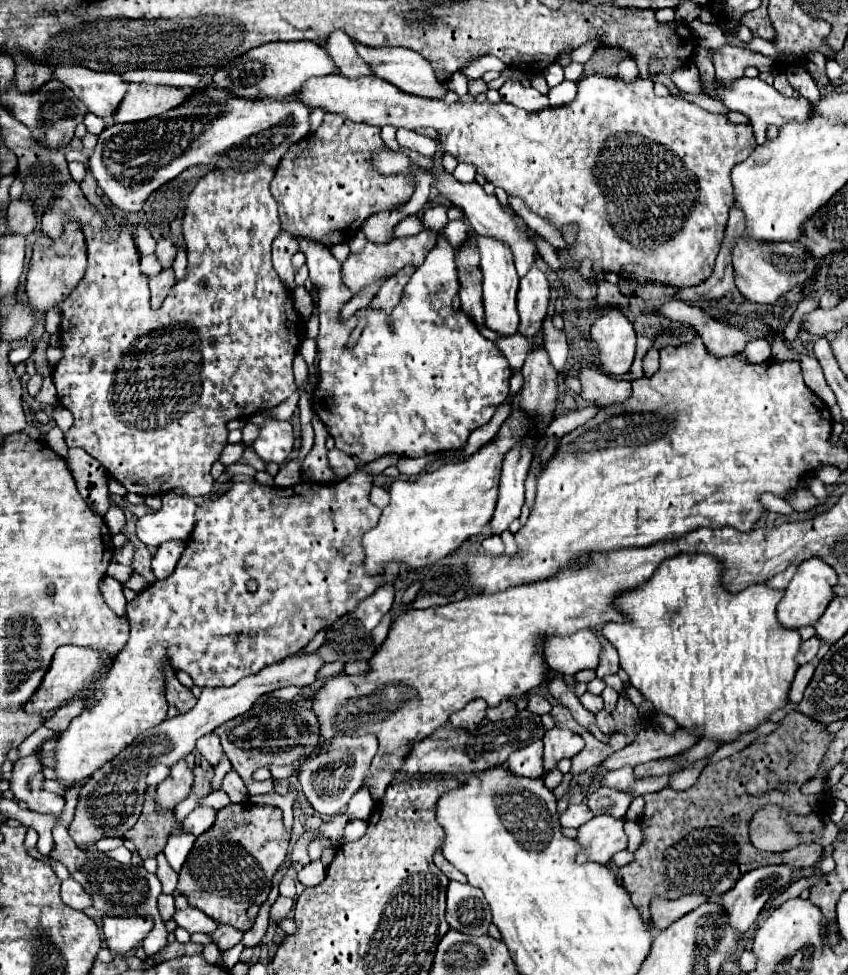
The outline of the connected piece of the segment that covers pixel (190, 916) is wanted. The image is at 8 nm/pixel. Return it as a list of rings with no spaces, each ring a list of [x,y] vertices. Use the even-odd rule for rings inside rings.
[[[189,906],[185,910],[175,910],[173,920],[177,922],[177,926],[185,928],[189,934],[193,934],[193,932],[207,932],[209,934],[219,926],[213,918],[209,918],[207,914],[203,914],[201,910],[197,910],[193,906]]]

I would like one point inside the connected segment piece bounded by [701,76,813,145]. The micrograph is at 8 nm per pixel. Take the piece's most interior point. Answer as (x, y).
(762, 104)

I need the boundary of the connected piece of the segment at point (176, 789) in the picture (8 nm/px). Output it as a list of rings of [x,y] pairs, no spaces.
[[[185,760],[171,766],[171,774],[155,790],[155,802],[163,812],[173,812],[181,800],[185,800],[193,786],[193,774]]]

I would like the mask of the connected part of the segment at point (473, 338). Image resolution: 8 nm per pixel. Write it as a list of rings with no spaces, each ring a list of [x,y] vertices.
[[[439,232],[437,246],[427,254],[425,262],[413,272],[403,290],[401,302],[393,308],[391,316],[369,308],[359,312],[359,318],[365,318],[367,324],[353,350],[347,350],[345,344],[359,318],[337,322],[337,312],[343,302],[353,296],[341,282],[339,262],[331,256],[329,248],[319,242],[307,238],[297,238],[297,242],[299,250],[307,256],[309,280],[315,284],[319,294],[317,314],[321,326],[319,336],[315,338],[319,352],[319,384],[313,392],[313,410],[327,424],[329,434],[335,438],[335,446],[349,456],[359,456],[363,462],[373,462],[389,452],[417,458],[465,446],[469,434],[487,424],[495,414],[495,408],[507,398],[511,368],[499,348],[479,334],[475,322],[463,312],[451,308],[453,298],[459,294],[459,278],[455,252],[443,232]]]

